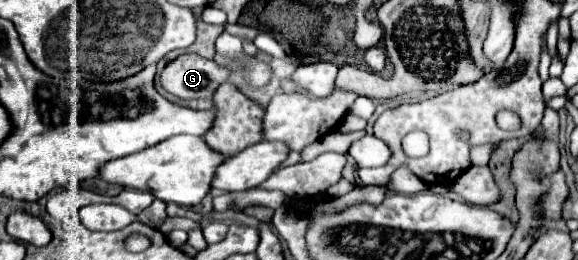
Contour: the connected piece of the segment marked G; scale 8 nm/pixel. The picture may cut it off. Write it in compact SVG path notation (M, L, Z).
M186 53L170 61L160 73L160 85L164 91L178 99L208 99L228 77L216 61L208 61L200 55Z

